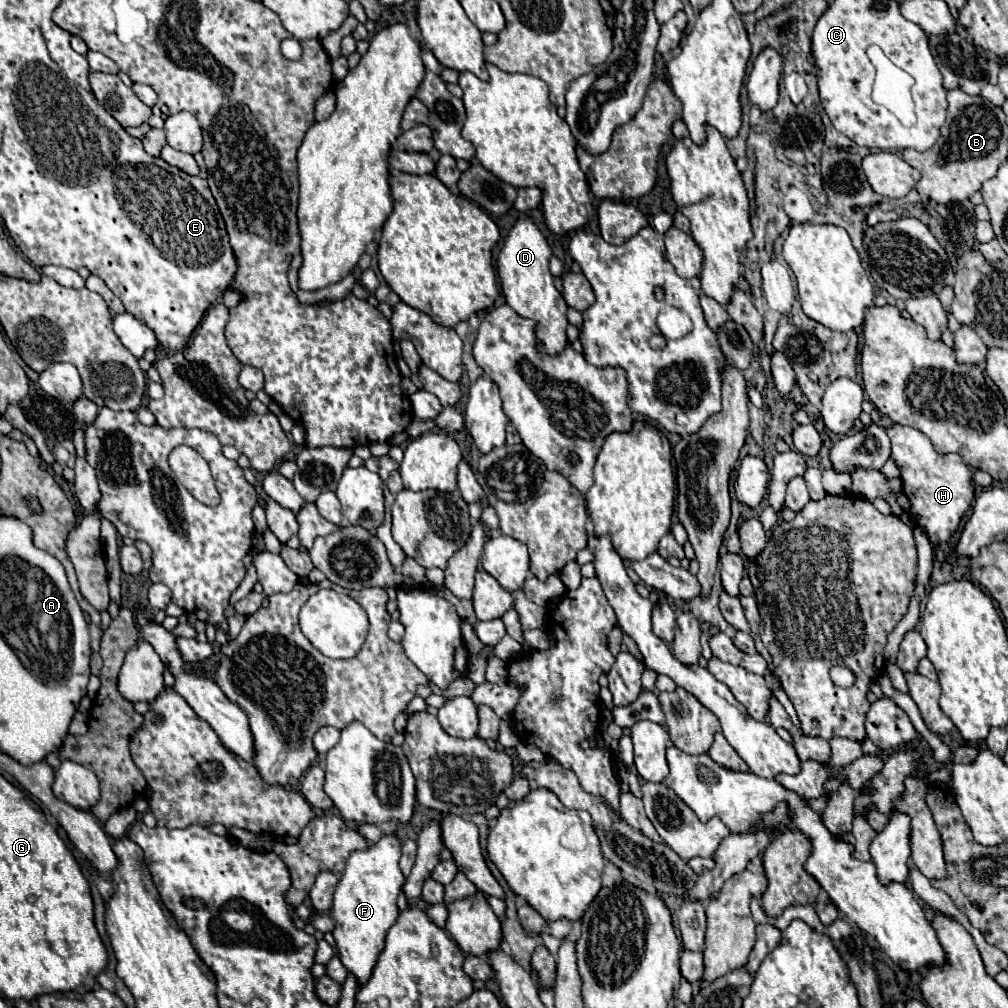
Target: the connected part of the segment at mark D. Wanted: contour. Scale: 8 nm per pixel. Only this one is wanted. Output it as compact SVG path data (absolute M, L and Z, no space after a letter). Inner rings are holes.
M530 218L518 220L514 228L508 232L504 246L498 254L498 276L500 276L500 286L506 298L506 304L518 316L534 320L536 324L534 334L538 340L538 350L548 356L558 356L568 346L568 336L566 336L568 306L562 294L554 288L552 274L548 268L550 256L552 256L552 250L546 244L546 238L538 230L538 226Z

